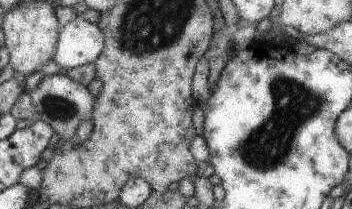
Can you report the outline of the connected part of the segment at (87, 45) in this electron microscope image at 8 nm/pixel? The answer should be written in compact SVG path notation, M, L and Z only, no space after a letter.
M75 19L60 26L52 60L63 69L91 63L103 51L104 37L96 23Z

